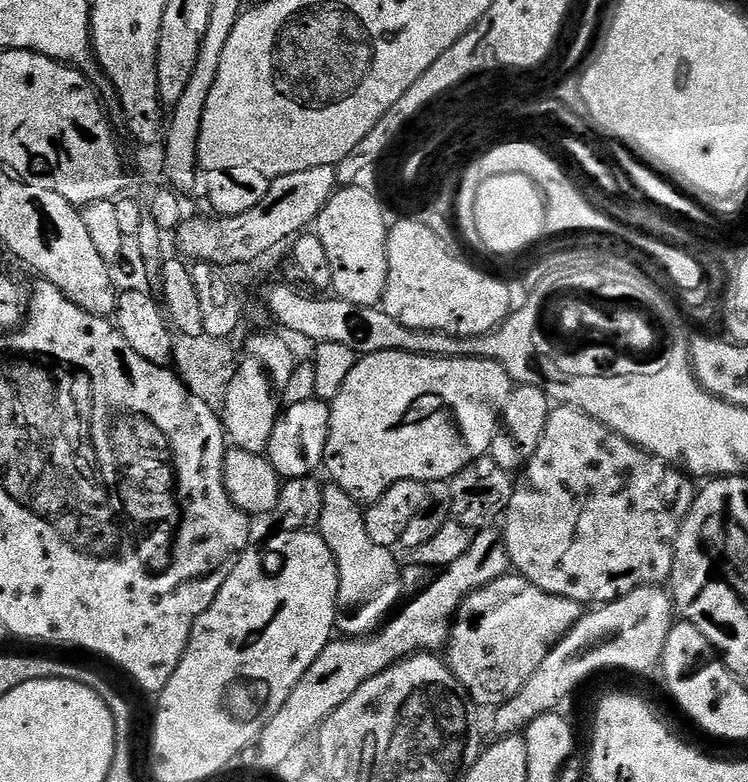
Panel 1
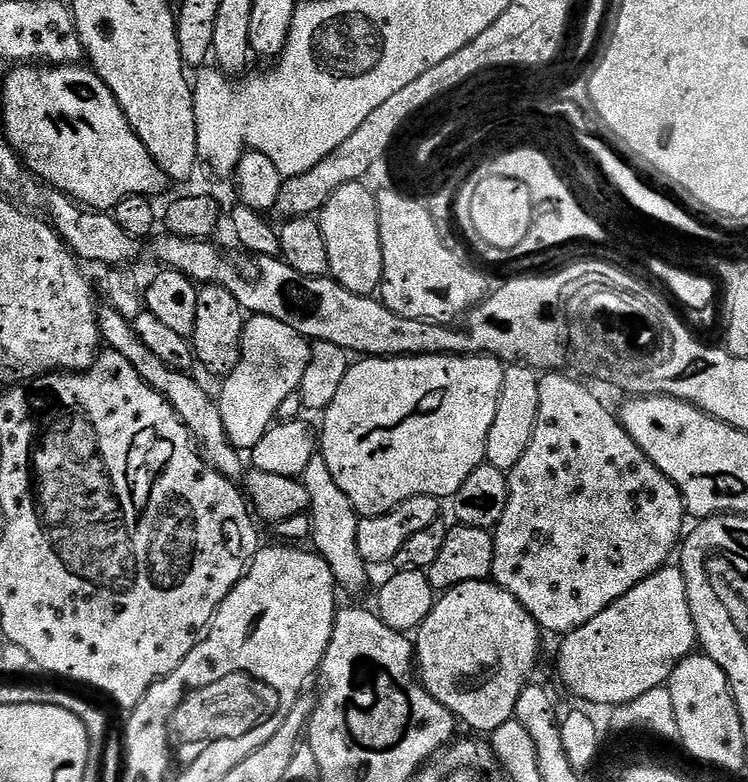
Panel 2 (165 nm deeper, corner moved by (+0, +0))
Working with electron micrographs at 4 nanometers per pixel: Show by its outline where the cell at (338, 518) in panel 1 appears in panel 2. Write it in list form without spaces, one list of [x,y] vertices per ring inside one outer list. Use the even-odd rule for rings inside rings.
[[[317,454],[310,458],[310,466],[306,466],[302,477],[306,486],[306,494],[310,494],[310,505],[324,508],[324,528],[317,527],[314,532],[315,551],[324,557],[324,561],[332,567],[337,585],[364,584],[368,580],[369,565],[365,564],[362,554],[358,554],[358,522],[360,516],[354,510],[350,498],[342,494],[338,482],[330,474],[326,466],[326,458]]]

